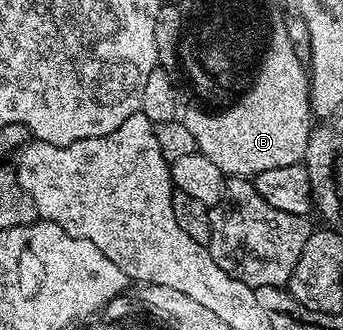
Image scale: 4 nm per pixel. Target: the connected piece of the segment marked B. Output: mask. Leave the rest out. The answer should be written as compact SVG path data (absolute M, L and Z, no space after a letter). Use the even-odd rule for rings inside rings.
M274 40L257 90L233 114L221 114L221 118L193 114L184 116L183 121L195 136L200 154L212 160L226 176L252 176L267 172L267 168L296 166L305 157L311 129L307 66L295 56L291 40Z

